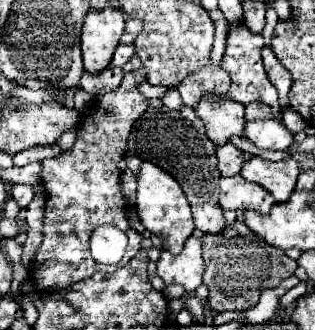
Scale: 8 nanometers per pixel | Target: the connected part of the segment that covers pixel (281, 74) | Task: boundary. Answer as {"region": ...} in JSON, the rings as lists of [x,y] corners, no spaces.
{"region":[[[263,47],[263,63],[265,63],[265,71],[269,75],[269,81],[273,83],[273,87],[279,93],[279,105],[281,109],[289,107],[289,89],[291,89],[291,73],[281,65],[281,61],[277,61],[277,55],[269,49]]]}

